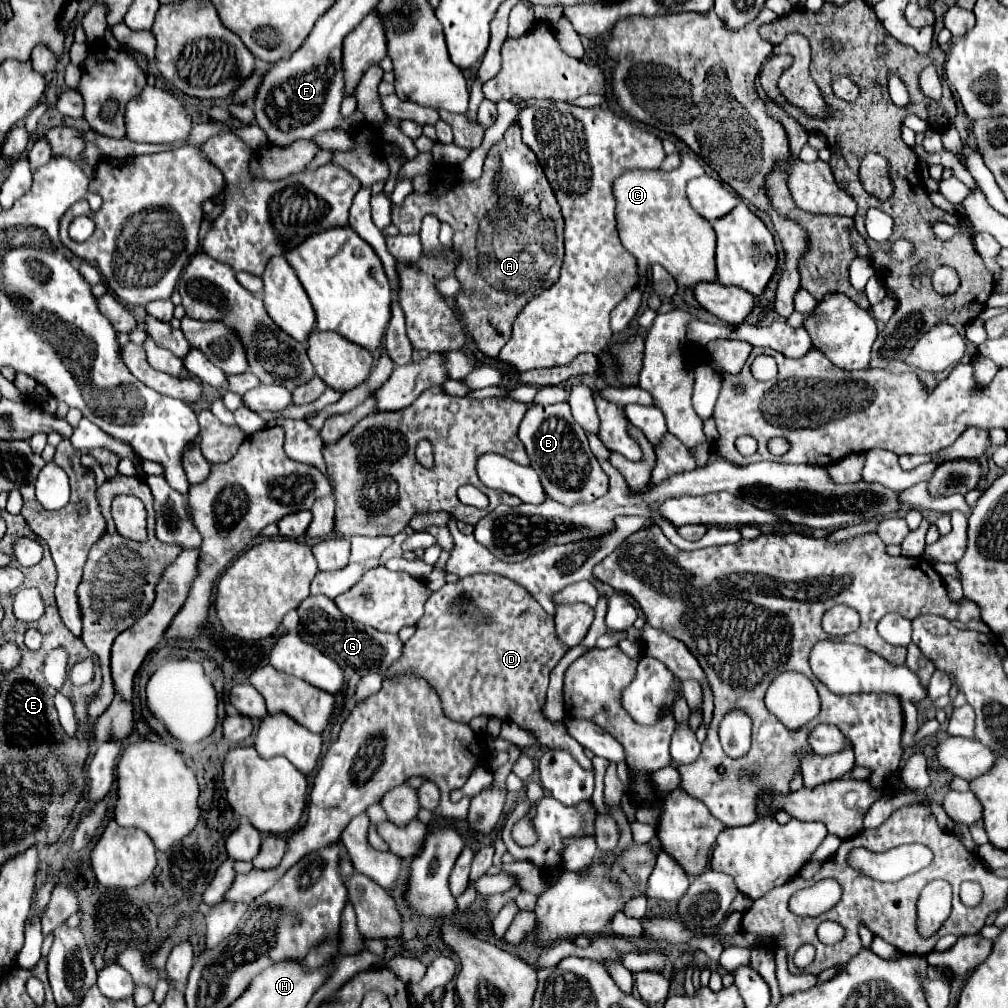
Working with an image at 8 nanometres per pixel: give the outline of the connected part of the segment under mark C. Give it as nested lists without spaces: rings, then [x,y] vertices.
[[[683,154],[680,167],[670,173],[658,173],[656,169],[638,171],[624,173],[614,181],[618,235],[624,249],[638,259],[640,283],[637,288],[640,291],[647,286],[647,273],[654,263],[662,265],[678,285],[684,287],[694,287],[698,281],[716,281],[714,229],[710,221],[698,217],[698,213],[690,209],[690,201],[686,201],[686,181],[702,173],[704,169],[698,161]]]

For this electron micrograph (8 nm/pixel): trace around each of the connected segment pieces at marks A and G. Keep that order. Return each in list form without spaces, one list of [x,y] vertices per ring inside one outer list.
[[[518,123],[510,125],[504,139],[488,151],[482,177],[478,181],[460,185],[460,181],[456,181],[456,173],[446,171],[442,173],[440,181],[450,185],[446,195],[432,199],[428,193],[424,195],[410,193],[402,203],[402,207],[396,205],[392,207],[392,223],[402,234],[418,234],[423,217],[434,213],[440,221],[446,221],[454,229],[452,249],[460,257],[458,269],[454,271],[456,279],[460,281],[460,291],[456,293],[456,309],[464,321],[466,335],[474,341],[480,353],[490,359],[496,359],[500,349],[510,339],[512,323],[516,321],[520,309],[524,309],[528,301],[532,301],[536,295],[540,295],[544,289],[552,287],[558,281],[564,257],[564,243],[562,243],[564,219],[560,213],[560,205],[532,149],[528,149],[522,143]]]
[[[310,595],[308,599],[304,599],[298,607],[298,615],[300,615],[300,625],[298,625],[300,637],[310,645],[314,645],[316,649],[320,649],[330,659],[334,659],[342,669],[352,667],[358,675],[368,675],[368,673],[384,675],[386,669],[390,669],[390,665],[398,661],[398,657],[402,655],[404,643],[396,633],[382,633],[374,627],[364,627],[360,623],[354,623],[350,617],[338,613],[334,601],[330,601],[324,595],[316,597]]]

